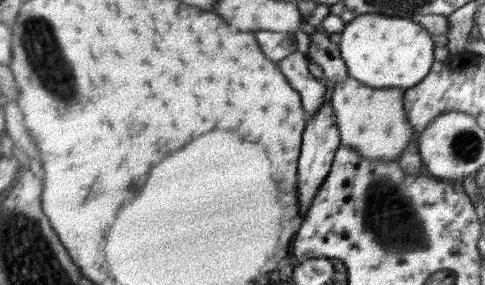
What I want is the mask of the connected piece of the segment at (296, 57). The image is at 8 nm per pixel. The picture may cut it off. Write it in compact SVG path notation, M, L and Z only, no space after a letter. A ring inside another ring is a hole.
M298 50L279 60L278 67L292 88L301 94L304 118L310 120L317 108L320 108L320 105L326 101L326 86L310 74L308 58Z

